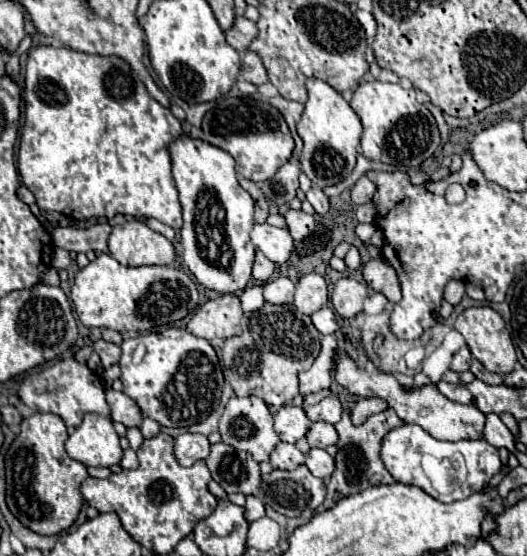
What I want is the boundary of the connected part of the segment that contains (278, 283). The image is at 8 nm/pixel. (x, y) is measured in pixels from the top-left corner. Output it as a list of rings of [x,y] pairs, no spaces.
[[[286,277],[270,279],[264,285],[264,299],[274,305],[290,305],[294,301],[294,283]]]

